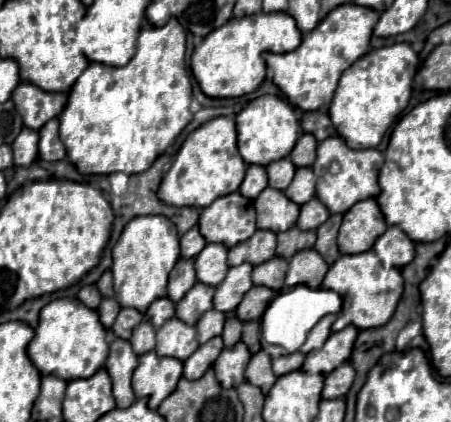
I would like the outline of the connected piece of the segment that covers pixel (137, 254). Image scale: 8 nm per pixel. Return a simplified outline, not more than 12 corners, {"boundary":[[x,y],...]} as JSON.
{"boundary":[[162,215],[134,217],[112,249],[114,299],[146,313],[180,257]]}

